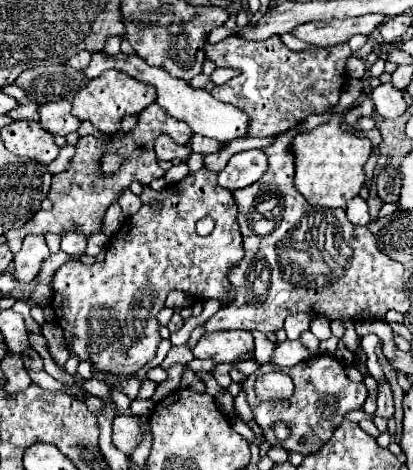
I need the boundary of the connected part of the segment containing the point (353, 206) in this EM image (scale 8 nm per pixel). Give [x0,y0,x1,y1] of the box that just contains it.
[346,196,370,226]

